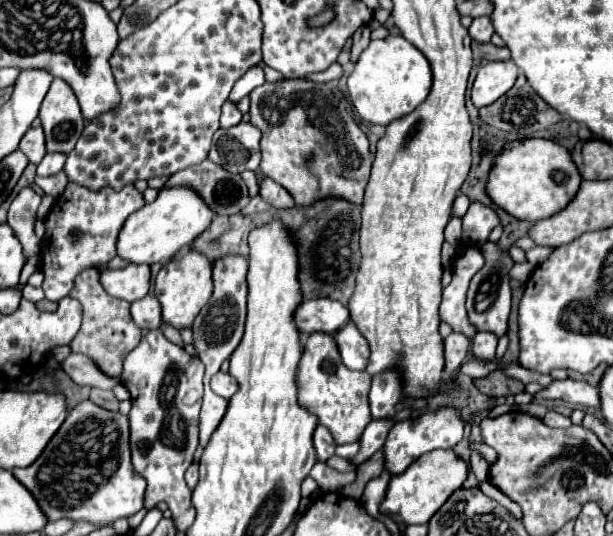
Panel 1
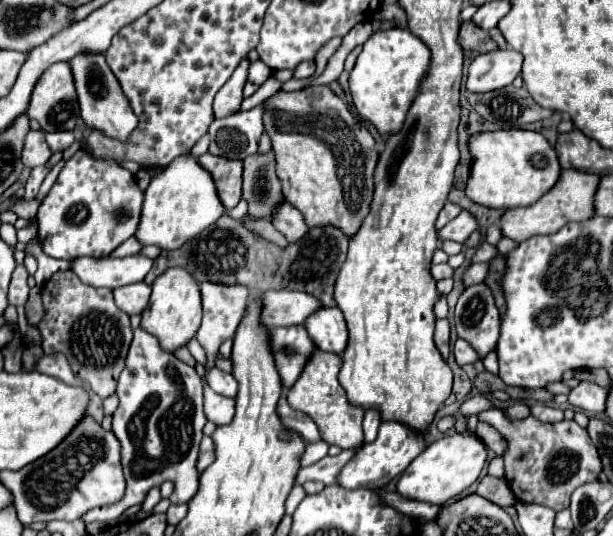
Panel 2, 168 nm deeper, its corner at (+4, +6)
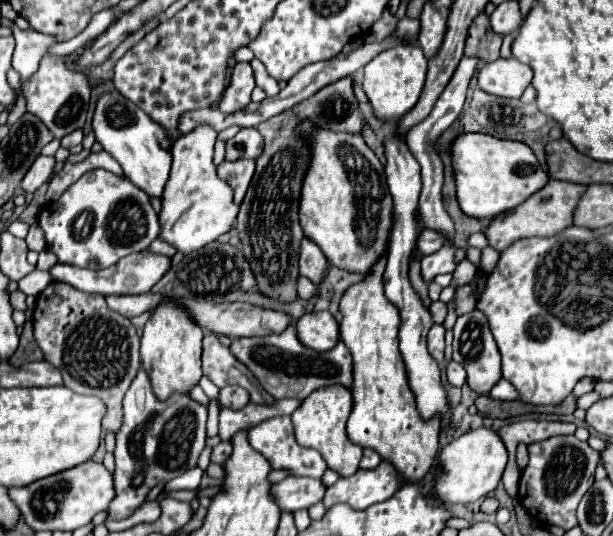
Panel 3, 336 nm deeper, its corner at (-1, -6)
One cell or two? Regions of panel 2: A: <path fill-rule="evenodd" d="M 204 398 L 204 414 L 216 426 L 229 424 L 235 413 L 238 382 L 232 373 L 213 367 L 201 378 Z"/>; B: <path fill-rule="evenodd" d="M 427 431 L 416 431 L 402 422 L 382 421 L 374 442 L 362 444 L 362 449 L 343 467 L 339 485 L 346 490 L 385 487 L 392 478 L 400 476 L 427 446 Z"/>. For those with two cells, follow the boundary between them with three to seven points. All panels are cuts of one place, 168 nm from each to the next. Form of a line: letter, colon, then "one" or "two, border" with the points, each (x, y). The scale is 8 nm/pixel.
A: two, border (206, 376), (208, 385), (217, 393), (233, 398)
B: one

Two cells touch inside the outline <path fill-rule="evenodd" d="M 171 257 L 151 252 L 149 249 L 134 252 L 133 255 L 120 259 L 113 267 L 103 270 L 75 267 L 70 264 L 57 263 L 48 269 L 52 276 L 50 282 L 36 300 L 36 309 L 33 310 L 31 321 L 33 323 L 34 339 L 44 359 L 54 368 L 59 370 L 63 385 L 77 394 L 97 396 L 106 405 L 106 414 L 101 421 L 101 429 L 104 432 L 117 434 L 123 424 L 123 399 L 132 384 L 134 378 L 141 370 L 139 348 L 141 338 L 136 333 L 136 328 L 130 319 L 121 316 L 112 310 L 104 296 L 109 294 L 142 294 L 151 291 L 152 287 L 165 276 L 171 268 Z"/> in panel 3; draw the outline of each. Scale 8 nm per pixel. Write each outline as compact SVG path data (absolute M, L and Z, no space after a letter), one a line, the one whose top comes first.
M147 249L141 252L134 252L133 255L126 256L125 259L120 259L117 264L113 264L113 267L103 270L86 269L70 264L57 263L48 269L47 272L52 276L53 281L71 284L71 286L81 292L103 294L103 296L109 294L142 294L143 292L151 291L152 287L170 270L170 258Z
M50 282L37 297L31 321L34 339L42 350L43 360L59 370L66 388L77 394L97 396L102 400L106 405L106 414L101 421L101 429L107 433L117 434L123 424L123 399L138 371L141 370L141 338L136 333L136 328L130 319L121 316L106 304L103 294L81 292L65 282Z

